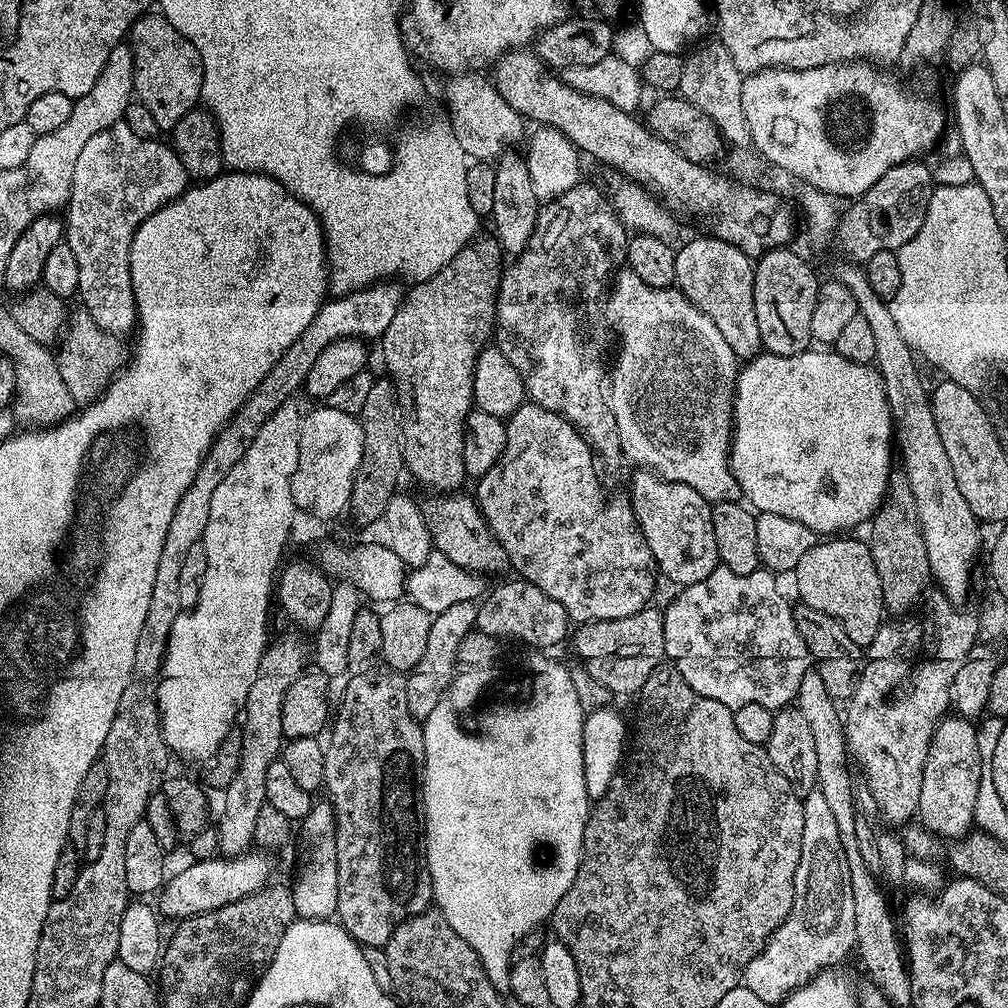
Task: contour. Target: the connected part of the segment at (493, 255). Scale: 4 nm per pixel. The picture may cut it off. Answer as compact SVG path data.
M481 235L479 238L473 239L472 243L467 244L446 266L442 266L442 270L438 270L438 274L428 277L426 280L419 281L415 286L407 289L404 303L394 314L394 319L390 321L390 326L386 326L382 337L382 345L384 344L384 364L388 367L386 372L387 379L392 381L396 388L396 396L400 399L400 415L402 423L400 425L400 435L404 438L404 466L407 475L413 476L420 484L432 488L436 494L452 494L457 491L456 488L460 483L466 480L464 474L464 463L462 462L462 442L464 441L464 427L466 426L466 418L469 412L473 411L472 403L472 387L474 386L474 366L478 354L493 339L494 329L496 326L496 295L500 289L500 278L502 275L502 263L500 264L500 256L502 257L502 249L500 243L491 235Z

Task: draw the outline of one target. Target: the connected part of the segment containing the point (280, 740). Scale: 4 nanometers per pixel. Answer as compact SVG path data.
M295 631L288 632L271 641L262 654L262 662L258 662L258 674L254 674L254 683L250 685L250 694L246 694L242 724L242 758L238 762L238 774L234 774L234 782L223 789L224 809L220 812L220 852L225 857L240 856L253 847L256 835L254 828L258 826L258 810L268 798L266 778L270 774L270 766L281 759L286 737L282 730L282 702L286 702L286 690L298 679L306 667L304 661L304 640Z

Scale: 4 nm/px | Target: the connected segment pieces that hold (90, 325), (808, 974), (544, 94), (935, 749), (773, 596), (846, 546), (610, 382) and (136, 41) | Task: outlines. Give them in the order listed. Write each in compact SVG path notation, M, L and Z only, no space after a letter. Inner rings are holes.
M77 310L67 317L54 355L58 374L62 374L62 382L66 382L66 390L70 390L70 398L74 398L77 405L87 406L97 400L120 375L126 364L124 343L121 337L102 330L102 326L98 326L86 311Z
M819 790L807 793L803 797L804 802L804 821L802 822L802 854L798 858L798 870L794 870L794 902L790 906L790 914L786 918L786 922L782 922L782 926L778 926L778 930L774 930L774 934L766 942L764 951L759 952L754 959L746 966L744 971L743 987L754 990L754 994L758 994L758 998L762 998L762 1002L770 1002L773 1006L783 1005L784 999L794 990L798 990L802 986L806 986L819 972L824 972L827 968L836 968L839 960L844 960L856 947L856 935L854 934L854 890L850 884L850 866L846 862L846 850L842 850L842 838L838 834L838 825L834 823L834 814L830 810L826 798L822 798Z
M513 50L500 57L491 69L490 76L496 85L498 94L506 98L506 102L525 121L537 120L537 125L545 128L556 128L570 142L580 149L585 157L593 156L612 168L617 168L624 175L624 178L631 178L641 188L648 189L657 200L661 201L665 208L673 213L684 216L716 216L711 231L719 240L729 240L738 250L742 250L747 256L759 258L771 248L783 248L789 243L798 220L794 215L794 208L787 204L780 196L772 192L759 192L761 189L756 186L741 186L733 182L727 175L719 176L711 172L711 167L690 162L674 146L670 146L662 138L658 138L647 128L645 123L640 124L633 113L623 112L614 107L610 102L600 98L587 96L578 90L574 90L565 84L559 75L553 74L540 61L540 57L528 50Z
M948 714L936 725L932 735L926 766L922 770L918 820L923 825L930 825L933 834L941 838L965 836L973 827L974 802L978 798L978 786L985 767L978 754L977 731L977 725L971 719Z
M719 566L704 581L695 582L693 585L681 587L676 593L677 596L669 602L668 608L663 609L664 614L664 655L667 663L673 664L686 678L686 682L698 694L706 698L714 698L714 702L722 702L730 709L738 709L747 704L757 704L766 706L773 710L779 710L785 706L791 705L798 694L798 686L802 686L802 674L810 670L810 657L806 642L802 642L802 634L798 634L798 626L794 626L793 605L788 604L784 597L782 589L776 585L777 577L767 570L761 570L754 574L734 574L729 568Z
M848 538L825 539L825 544L818 542L802 554L802 562L798 562L794 573L796 592L799 603L830 614L858 647L867 650L886 620L882 582L878 582L871 547L865 541L863 544L860 540L844 539Z
M629 268L621 269L615 275L613 282L614 286L606 304L606 312L617 338L620 339L620 353L616 356L616 365L613 366L612 372L610 368L610 375L606 380L606 395L610 410L614 414L621 453L625 457L628 455L633 460L633 465L655 472L664 480L684 483L708 501L733 499L737 495L738 489L732 468L728 465L728 454L732 442L732 401L738 375L738 358L734 354L734 350L730 350L730 346L726 342L726 338L722 338L718 326L715 326L706 314L698 310L679 289L647 286L646 282Z
M145 14L132 23L130 29L130 47L134 58L135 99L146 110L150 110L154 122L162 130L170 130L191 108L201 103L200 91L204 67L198 50L170 22L166 22L163 14Z

